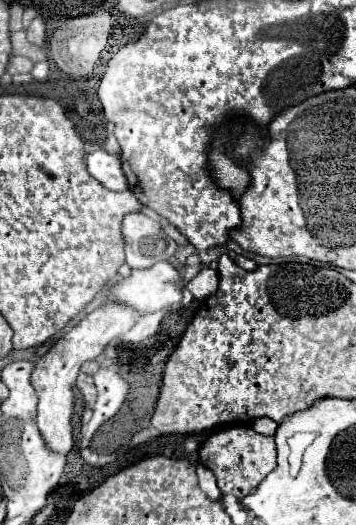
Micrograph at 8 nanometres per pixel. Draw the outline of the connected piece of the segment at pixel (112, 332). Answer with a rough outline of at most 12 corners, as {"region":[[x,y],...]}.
{"region":[[107,302],[35,360],[37,424],[51,450],[73,448],[73,386],[139,314]]}

